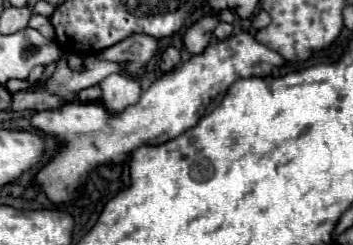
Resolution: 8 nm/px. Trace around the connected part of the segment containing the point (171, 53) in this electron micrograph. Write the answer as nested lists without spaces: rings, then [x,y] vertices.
[[[167,47],[167,49],[163,51],[163,55],[161,55],[161,69],[163,69],[163,73],[171,71],[179,61],[181,61],[179,49],[177,49],[177,47]]]

